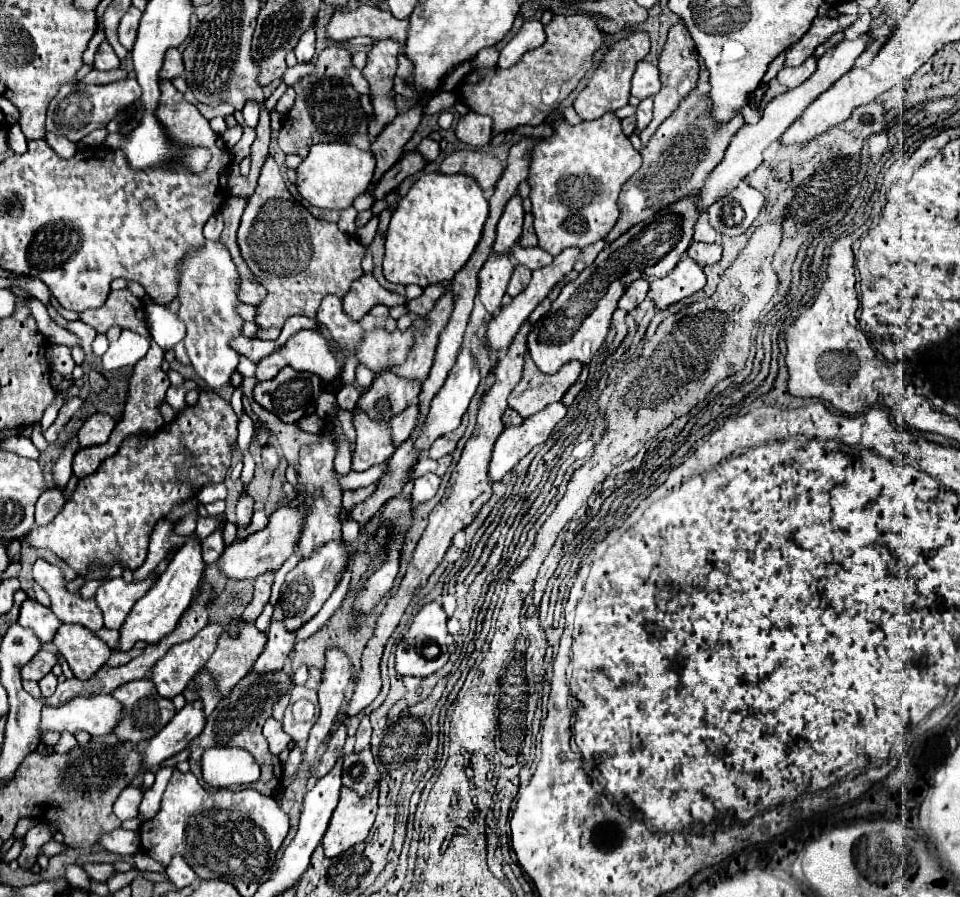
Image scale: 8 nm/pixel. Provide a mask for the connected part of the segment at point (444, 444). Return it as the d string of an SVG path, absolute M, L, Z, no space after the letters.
M467 415L463 417L461 425L459 425L455 431L451 431L451 433L447 433L447 435L441 435L441 437L431 445L429 457L431 457L431 459L439 459L439 457L443 457L443 455L447 455L447 453L453 453L453 449L455 449L457 441L461 439L465 427L467 427Z

